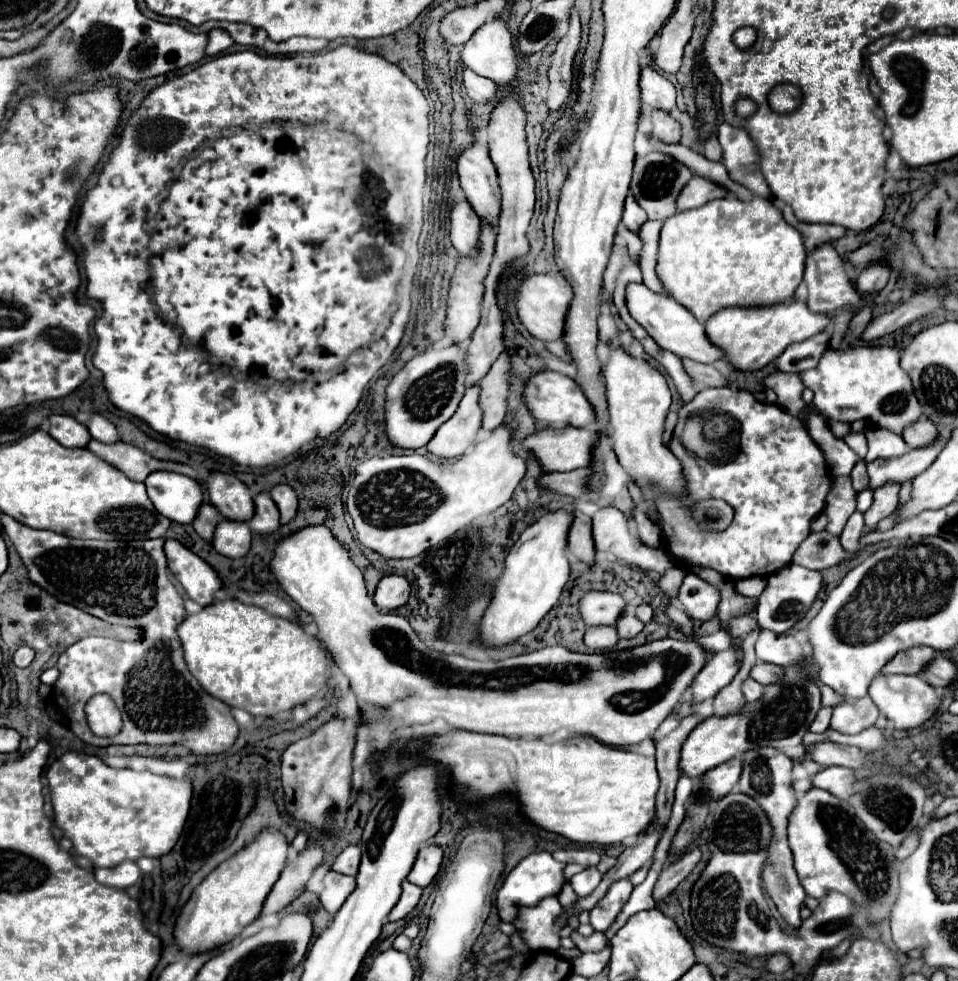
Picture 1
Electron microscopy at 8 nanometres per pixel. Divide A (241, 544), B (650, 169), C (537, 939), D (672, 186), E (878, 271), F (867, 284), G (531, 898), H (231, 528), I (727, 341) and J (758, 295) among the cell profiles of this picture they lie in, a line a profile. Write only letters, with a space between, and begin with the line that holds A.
A H
B D
C
E F
G
I
J

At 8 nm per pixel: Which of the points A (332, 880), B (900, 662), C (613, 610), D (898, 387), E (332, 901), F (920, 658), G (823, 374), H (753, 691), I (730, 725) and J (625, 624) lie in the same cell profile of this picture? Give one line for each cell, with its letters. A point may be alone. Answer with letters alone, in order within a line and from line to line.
A E
B F
C
D G
H
I
J

